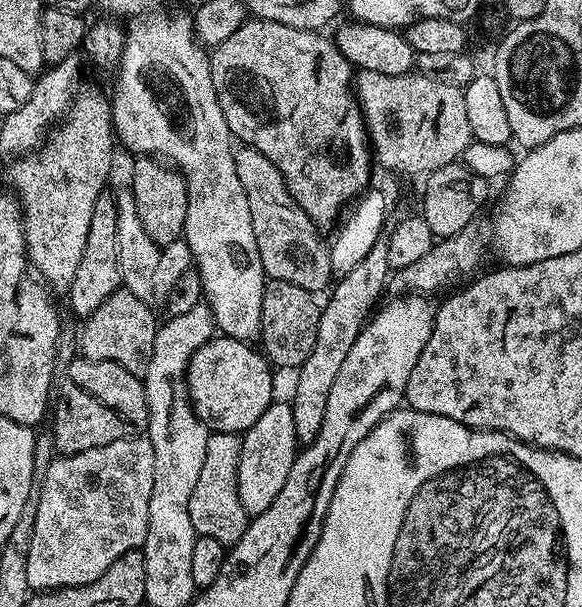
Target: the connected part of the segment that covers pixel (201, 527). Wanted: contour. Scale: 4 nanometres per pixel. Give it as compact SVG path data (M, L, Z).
M210 432L207 438L207 455L203 457L203 470L195 490L191 494L189 513L191 526L198 536L215 538L215 542L232 546L243 538L251 517L243 510L239 502L237 475L239 474L239 454L241 453L241 436L236 432Z

